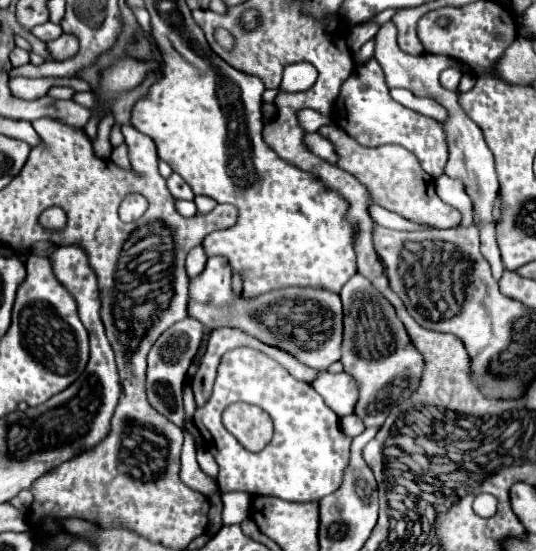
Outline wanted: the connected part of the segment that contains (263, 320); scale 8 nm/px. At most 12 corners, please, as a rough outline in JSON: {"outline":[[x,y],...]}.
{"outline":[[210,257],[190,317],[234,327],[324,371],[340,359],[342,303],[288,287],[244,299]]}

